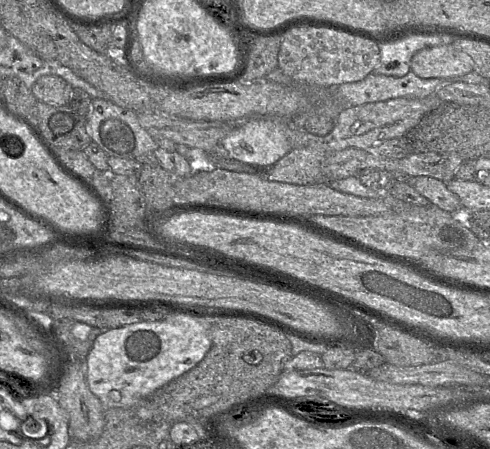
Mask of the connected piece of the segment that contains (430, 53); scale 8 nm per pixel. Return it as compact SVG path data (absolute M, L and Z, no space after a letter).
M445 44L415 53L410 68L420 78L453 78L472 72L474 62L466 52Z

